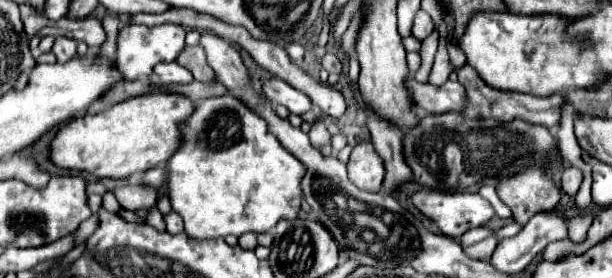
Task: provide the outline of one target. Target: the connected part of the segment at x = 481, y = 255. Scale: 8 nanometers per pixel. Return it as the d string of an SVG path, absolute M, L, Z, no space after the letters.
M488 237L488 239L484 239L482 243L476 243L474 247L464 247L464 253L468 253L468 255L472 255L472 257L478 257L478 259L484 259L484 261L488 261L490 259L490 255L492 255L492 251L496 249L496 239L494 237Z

